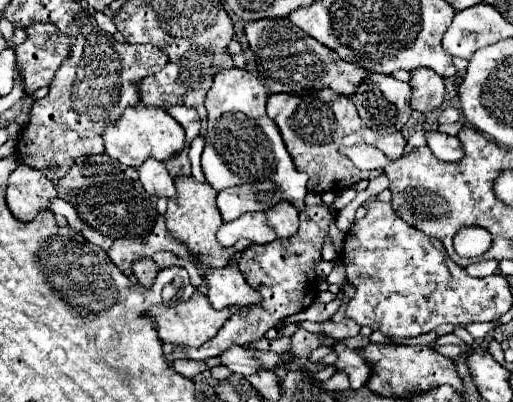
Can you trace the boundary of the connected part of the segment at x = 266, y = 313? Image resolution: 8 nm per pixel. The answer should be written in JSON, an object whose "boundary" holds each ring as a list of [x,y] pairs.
{"boundary":[[[325,204],[309,206],[299,214],[299,230],[291,238],[277,238],[269,244],[247,246],[241,252],[239,270],[243,272],[247,284],[261,294],[261,302],[251,304],[249,308],[243,308],[243,310],[235,310],[227,320],[227,324],[217,332],[217,336],[207,340],[203,346],[199,348],[179,346],[179,350],[183,350],[191,360],[213,358],[213,356],[219,356],[219,352],[223,352],[223,348],[229,348],[231,344],[247,346],[263,338],[263,334],[269,328],[273,328],[279,320],[309,308],[315,302],[319,292],[317,290],[319,278],[315,274],[315,266],[321,260],[321,248],[325,238],[329,236],[329,226],[333,222],[335,222],[335,212],[329,210],[329,206]]]}

